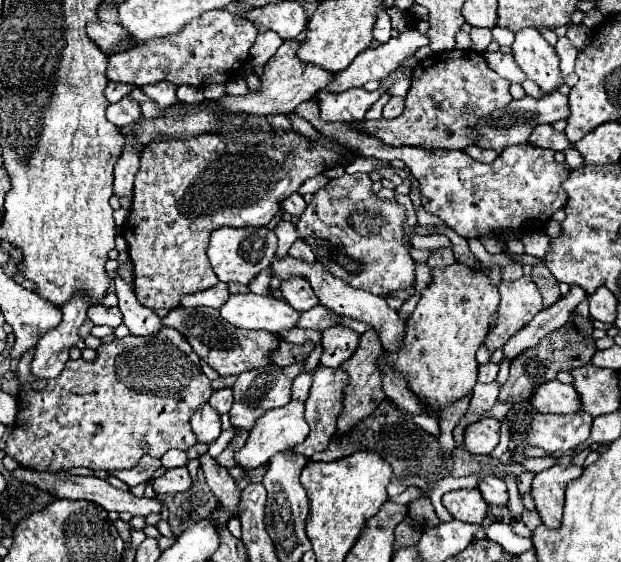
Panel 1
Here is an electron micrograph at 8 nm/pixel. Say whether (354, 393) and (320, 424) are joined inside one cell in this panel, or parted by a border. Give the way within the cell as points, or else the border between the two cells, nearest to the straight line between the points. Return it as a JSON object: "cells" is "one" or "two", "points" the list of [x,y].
{"cells":"two","points":[[337,431],[336,423],[339,414],[343,409],[344,389],[347,387],[347,384],[350,380],[349,374],[347,374],[341,367]]}

